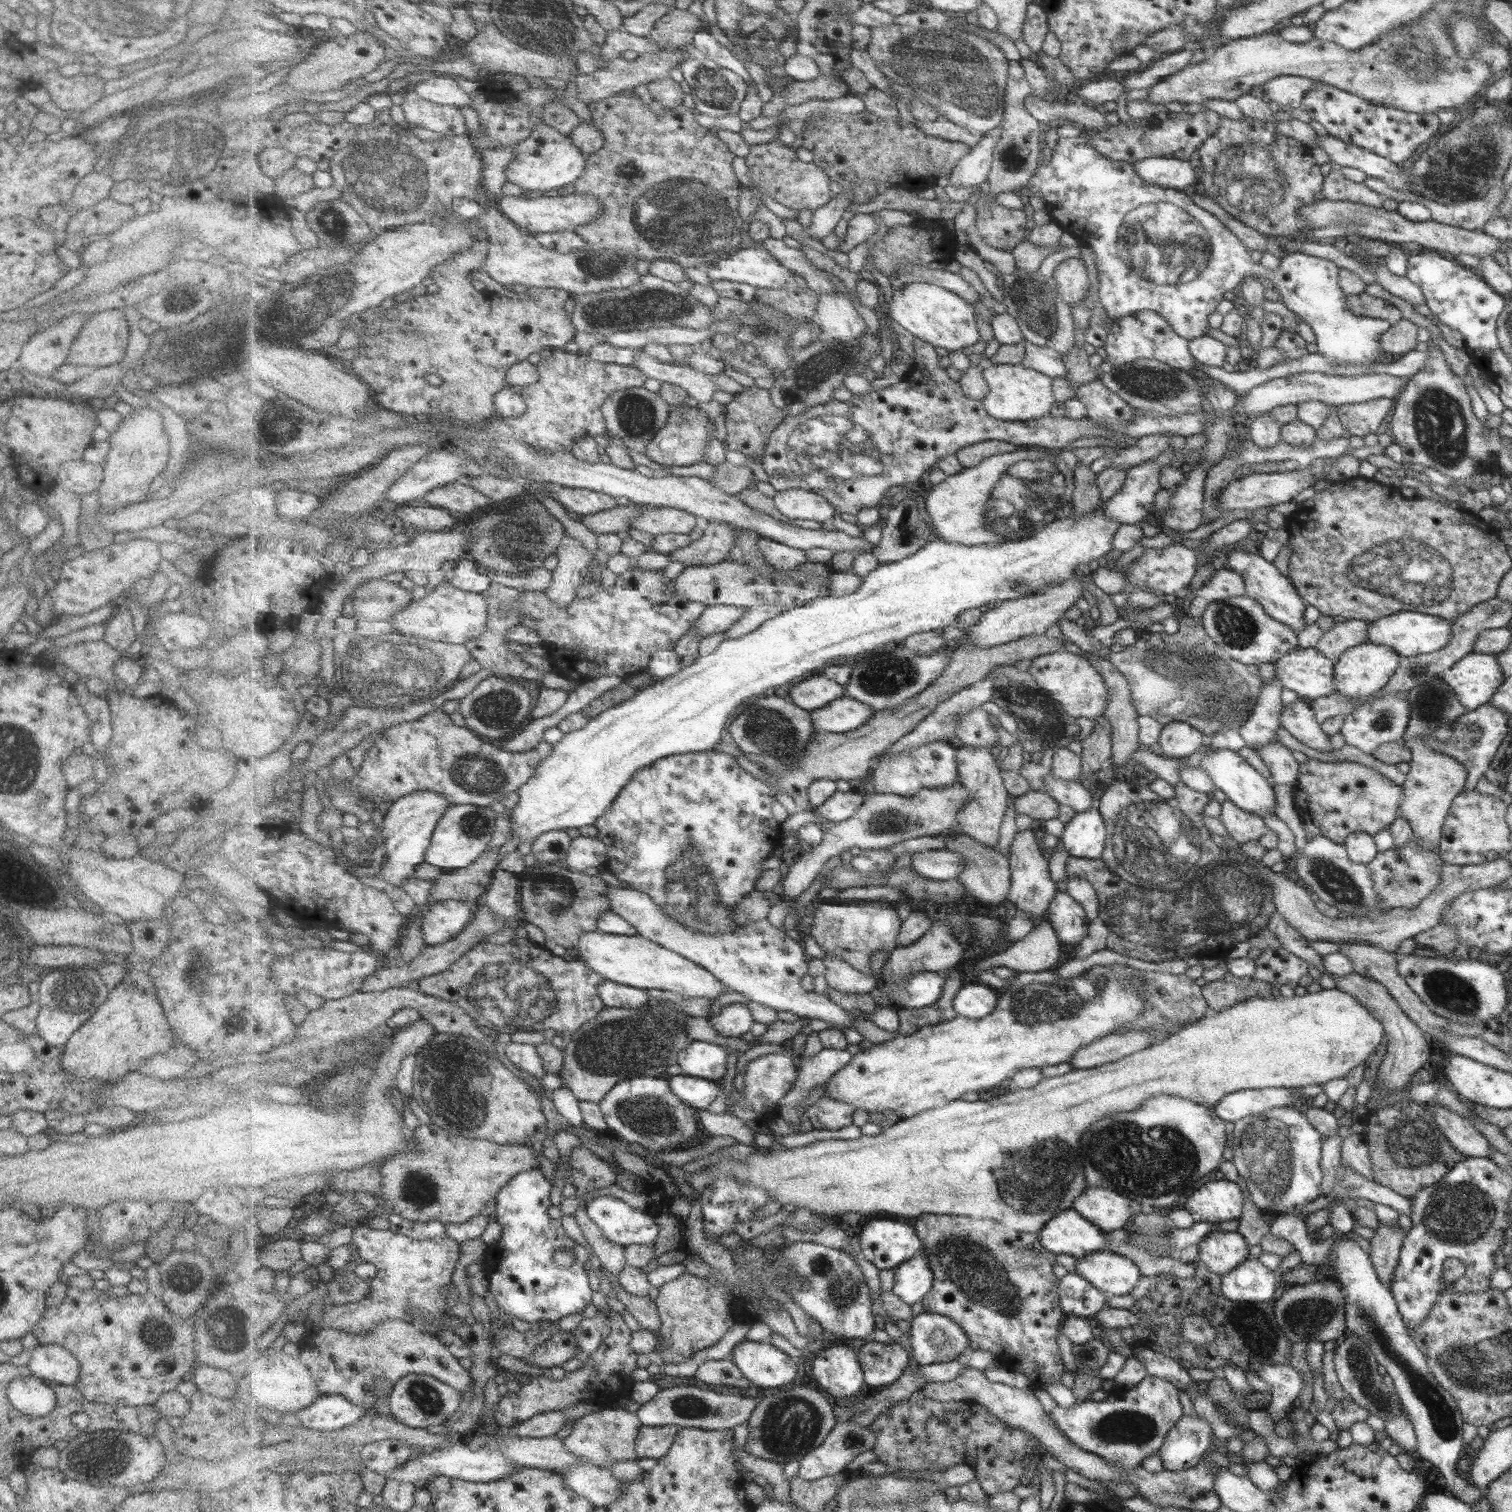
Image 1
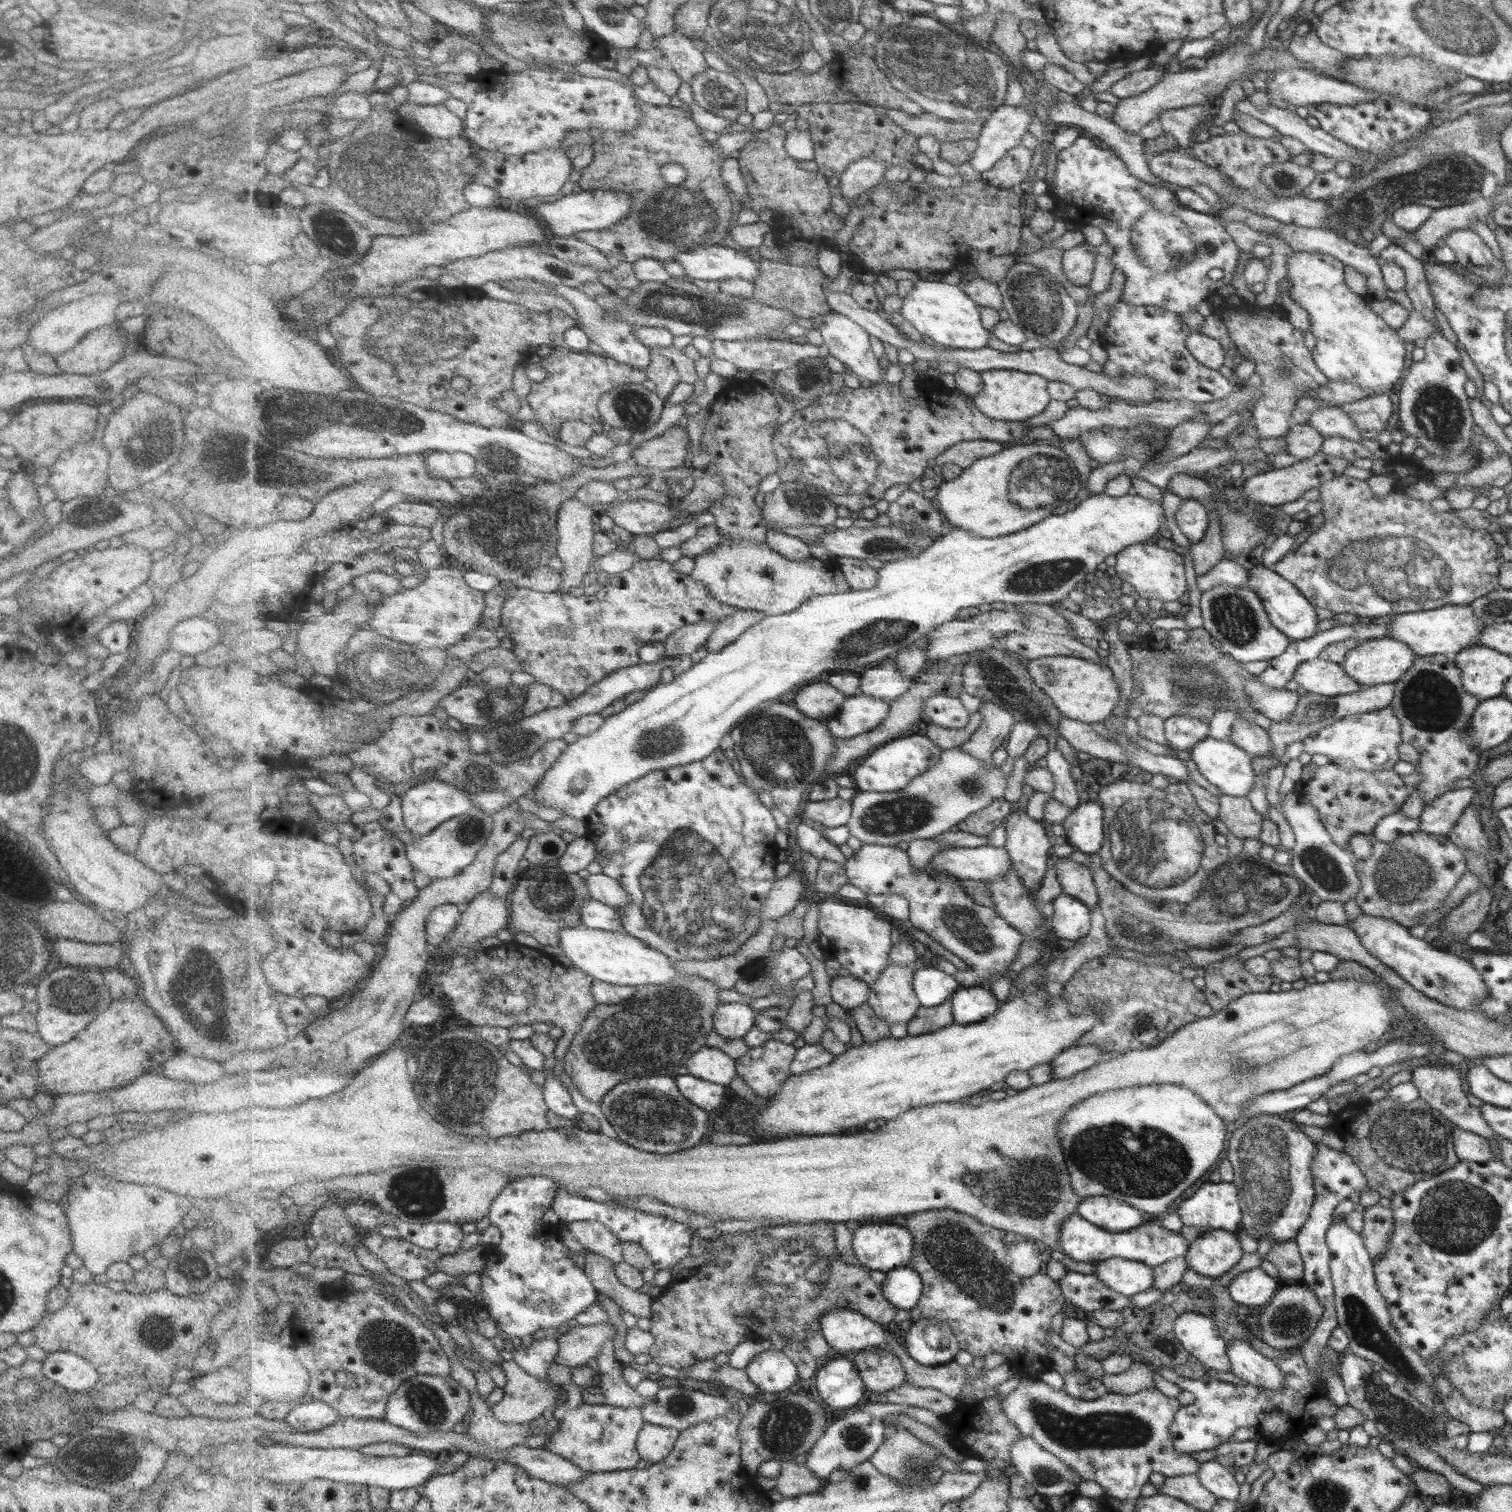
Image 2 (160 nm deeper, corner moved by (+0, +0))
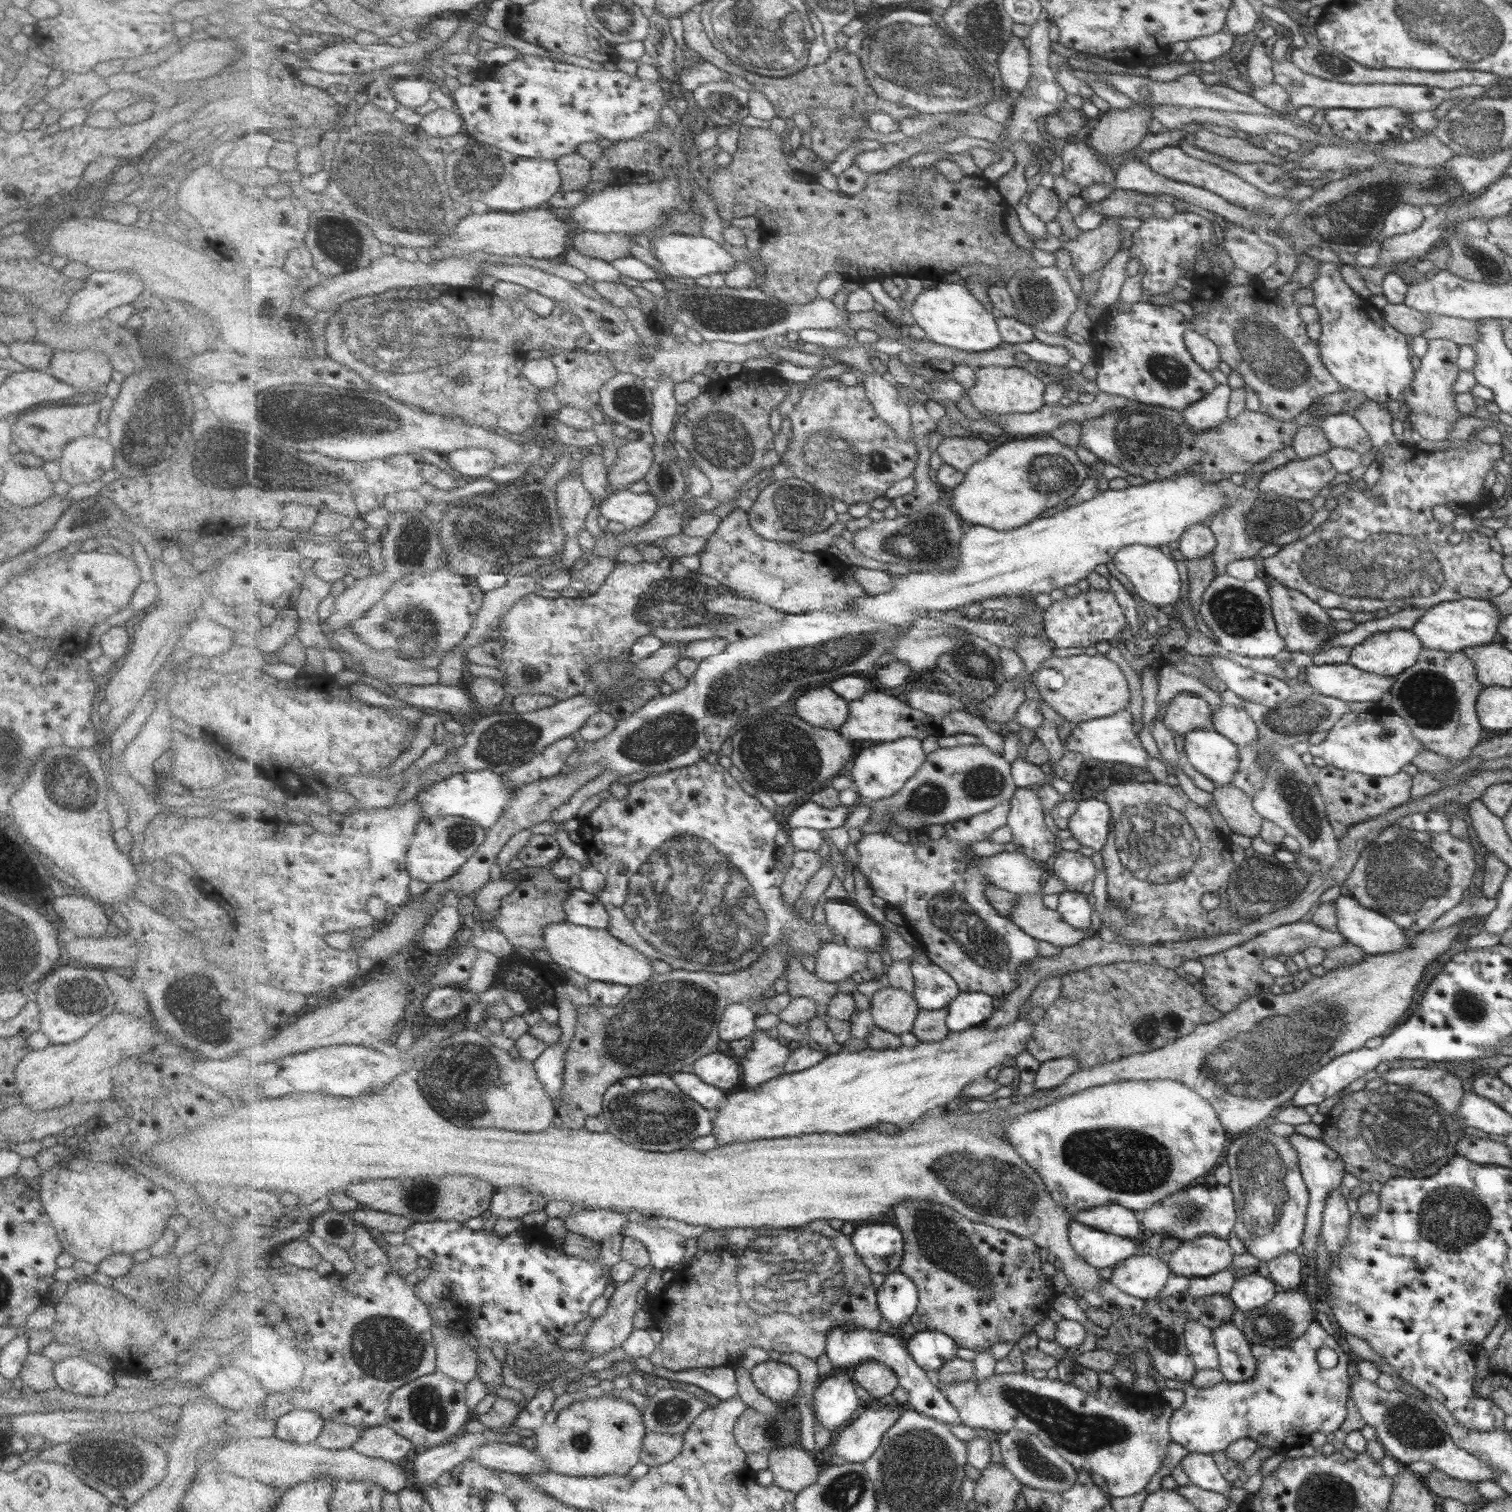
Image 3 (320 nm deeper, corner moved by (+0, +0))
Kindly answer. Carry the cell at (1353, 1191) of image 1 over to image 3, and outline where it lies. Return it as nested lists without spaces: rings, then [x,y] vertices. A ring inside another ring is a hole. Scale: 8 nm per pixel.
[[[1298,1133],[1291,1134],[1290,1141],[1299,1153],[1299,1162],[1304,1181],[1310,1193],[1310,1201],[1307,1206],[1306,1230],[1304,1230],[1304,1251],[1301,1253],[1305,1264],[1314,1263],[1316,1258],[1316,1248],[1320,1230],[1322,1230],[1322,1212],[1324,1212],[1324,1202],[1331,1190],[1338,1189],[1345,1173],[1342,1159],[1335,1154],[1329,1146],[1326,1146],[1318,1139],[1311,1139]]]

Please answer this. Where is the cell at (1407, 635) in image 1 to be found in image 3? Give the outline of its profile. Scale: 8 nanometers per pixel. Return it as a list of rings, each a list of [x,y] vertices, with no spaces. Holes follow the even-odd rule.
[[[1463,598],[1455,601],[1441,602],[1431,606],[1426,614],[1411,628],[1426,648],[1456,652],[1478,645],[1493,642],[1503,612],[1490,601],[1477,598]]]

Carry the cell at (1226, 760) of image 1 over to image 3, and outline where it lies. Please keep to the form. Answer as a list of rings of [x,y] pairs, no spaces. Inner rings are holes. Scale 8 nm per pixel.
[[[1192,730],[1184,736],[1184,751],[1186,754],[1183,759],[1190,763],[1196,771],[1202,773],[1217,786],[1231,784],[1238,764],[1240,764],[1239,746],[1236,746],[1227,738],[1214,730]]]

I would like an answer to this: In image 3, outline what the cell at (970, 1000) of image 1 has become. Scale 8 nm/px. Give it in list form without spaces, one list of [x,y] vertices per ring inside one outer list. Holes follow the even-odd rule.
[[[963,992],[951,1005],[948,1024],[952,1033],[982,1026],[996,1013],[994,997],[986,992]]]

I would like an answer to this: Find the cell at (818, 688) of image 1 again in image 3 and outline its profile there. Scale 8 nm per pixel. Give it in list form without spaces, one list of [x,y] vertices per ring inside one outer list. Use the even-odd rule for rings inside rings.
[[[831,686],[811,689],[798,699],[796,714],[818,728],[840,731],[851,717],[851,703]]]

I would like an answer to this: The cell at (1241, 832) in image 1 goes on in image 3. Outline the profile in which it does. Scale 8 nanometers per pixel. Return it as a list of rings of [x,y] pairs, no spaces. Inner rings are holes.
[[[1232,784],[1217,786],[1213,796],[1218,813],[1228,823],[1231,832],[1253,838],[1259,836],[1264,818],[1254,808],[1254,800]]]

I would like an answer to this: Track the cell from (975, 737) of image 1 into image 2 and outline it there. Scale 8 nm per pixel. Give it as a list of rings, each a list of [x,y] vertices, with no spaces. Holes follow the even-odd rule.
[[[940,694],[930,697],[925,704],[925,714],[929,722],[944,728],[962,730],[968,728],[972,715],[960,697]]]

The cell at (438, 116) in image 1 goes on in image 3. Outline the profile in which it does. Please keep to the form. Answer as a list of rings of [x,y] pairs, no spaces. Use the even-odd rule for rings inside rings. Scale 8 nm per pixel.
[[[440,106],[424,116],[420,126],[434,137],[443,138],[460,134],[464,128],[464,122],[464,117],[458,110]]]

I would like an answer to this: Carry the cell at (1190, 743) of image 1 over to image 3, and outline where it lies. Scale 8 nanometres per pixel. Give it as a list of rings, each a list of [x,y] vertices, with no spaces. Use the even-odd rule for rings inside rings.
[[[1180,693],[1170,701],[1162,722],[1168,731],[1184,738],[1192,730],[1214,730],[1212,714],[1210,703],[1199,695]]]

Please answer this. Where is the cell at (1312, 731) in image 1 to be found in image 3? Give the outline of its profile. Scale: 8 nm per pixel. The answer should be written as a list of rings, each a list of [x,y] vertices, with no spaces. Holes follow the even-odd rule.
[[[1208,655],[1207,658],[1217,677],[1240,698],[1274,708],[1292,694],[1285,680],[1256,672],[1217,655]]]

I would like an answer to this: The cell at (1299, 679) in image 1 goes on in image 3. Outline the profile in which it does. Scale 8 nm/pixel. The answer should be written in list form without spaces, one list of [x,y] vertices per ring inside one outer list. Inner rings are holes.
[[[1349,662],[1322,666],[1312,664],[1306,666],[1306,682],[1313,686],[1318,693],[1344,702],[1379,702],[1379,700],[1389,697],[1391,688],[1395,685],[1395,677],[1360,670]]]

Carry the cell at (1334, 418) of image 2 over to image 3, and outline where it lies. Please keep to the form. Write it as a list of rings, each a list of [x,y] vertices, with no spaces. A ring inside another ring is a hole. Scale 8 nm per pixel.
[[[1347,412],[1328,415],[1321,422],[1320,428],[1333,447],[1358,451],[1361,455],[1373,448],[1368,431],[1356,417]]]

